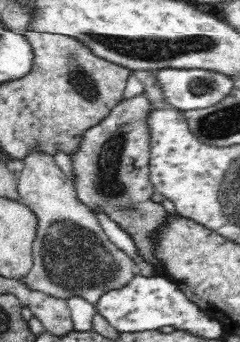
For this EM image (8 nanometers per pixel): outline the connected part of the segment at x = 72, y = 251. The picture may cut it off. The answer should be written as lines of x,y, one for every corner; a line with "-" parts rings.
30,153
24,157
24,169
16,173
20,203
30,207
38,219
36,239
32,245
32,269
24,281
30,289
42,291
52,297
70,299
84,297
98,305
100,297
112,289
128,285
138,273
130,255
118,249
86,203
78,199
74,183
62,173
54,155

